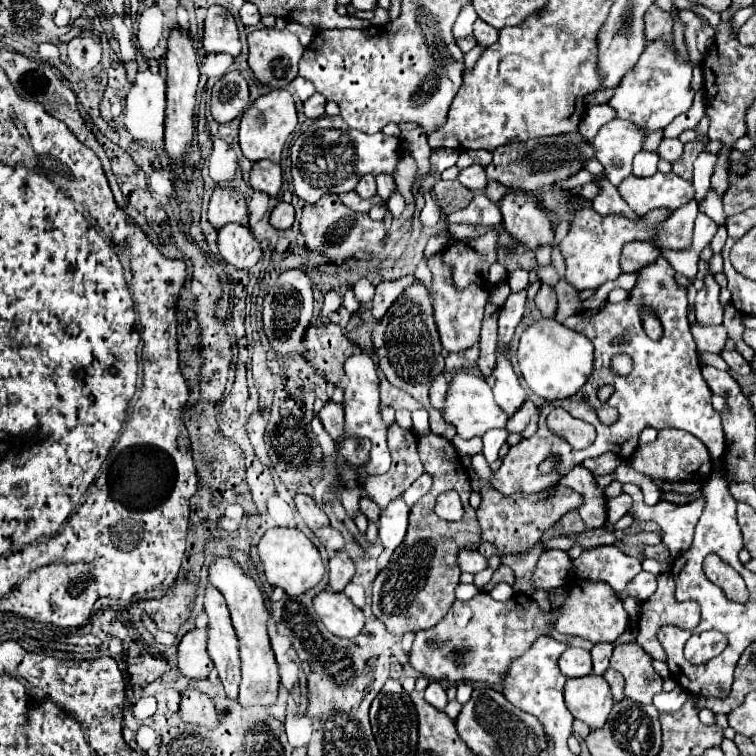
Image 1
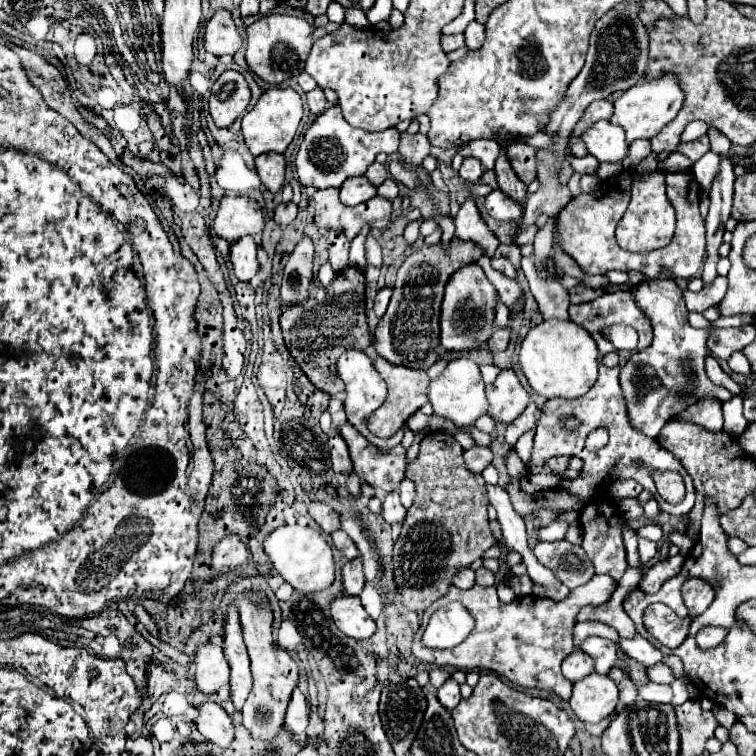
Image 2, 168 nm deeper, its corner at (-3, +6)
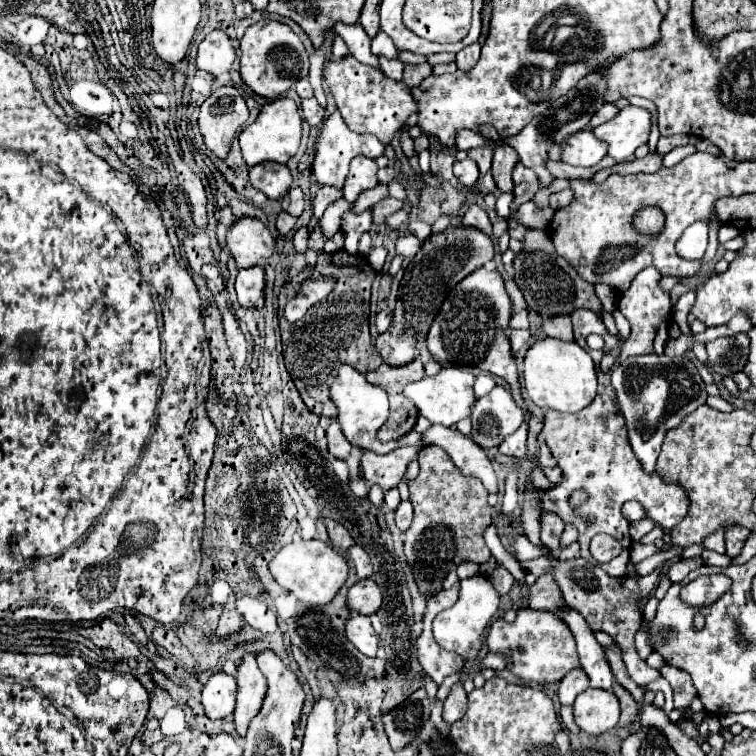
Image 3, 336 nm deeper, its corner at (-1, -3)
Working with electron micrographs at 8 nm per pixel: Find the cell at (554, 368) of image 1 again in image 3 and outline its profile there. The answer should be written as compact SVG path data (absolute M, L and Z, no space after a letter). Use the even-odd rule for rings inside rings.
M553 337L539 339L527 349L523 363L525 363L525 369L523 369L525 389L529 399L537 407L545 411L555 409L565 413L577 413L595 399L597 377L595 377L593 359L575 341L561 341Z

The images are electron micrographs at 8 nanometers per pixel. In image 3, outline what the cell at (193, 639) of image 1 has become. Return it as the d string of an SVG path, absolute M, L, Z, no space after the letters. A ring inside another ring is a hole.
M223 671L213 673L201 691L201 703L205 707L205 715L209 719L223 719L233 713L235 705L235 677Z

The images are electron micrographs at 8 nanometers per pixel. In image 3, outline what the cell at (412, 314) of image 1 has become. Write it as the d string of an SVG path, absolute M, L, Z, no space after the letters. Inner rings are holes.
M449 227L443 233L431 235L419 249L419 253L411 259L411 263L405 267L399 291L397 291L397 303L393 311L393 321L385 333L381 333L375 341L375 347L381 355L381 359L387 365L399 367L415 361L421 357L423 347L427 347L427 335L433 319L437 317L445 297L449 291L463 281L469 273L483 267L487 261L493 259L495 247L493 241L471 227Z

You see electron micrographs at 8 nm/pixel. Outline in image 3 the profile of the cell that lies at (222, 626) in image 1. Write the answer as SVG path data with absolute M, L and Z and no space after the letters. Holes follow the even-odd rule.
M243 655L237 665L237 703L233 711L233 723L243 737L249 721L257 715L265 697L265 677L259 671L253 655Z

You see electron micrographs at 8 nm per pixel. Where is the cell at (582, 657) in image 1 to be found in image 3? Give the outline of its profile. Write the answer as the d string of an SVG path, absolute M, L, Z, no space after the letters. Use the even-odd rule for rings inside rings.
M579 667L579 669L571 669L561 681L559 681L559 701L561 705L573 705L575 697L589 689L589 677L585 675L585 671Z

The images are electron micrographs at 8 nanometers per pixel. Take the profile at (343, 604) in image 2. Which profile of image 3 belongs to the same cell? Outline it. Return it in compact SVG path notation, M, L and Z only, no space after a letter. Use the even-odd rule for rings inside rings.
M351 613L349 619L345 621L345 633L347 633L347 639L365 655L369 657L375 657L375 651L377 651L377 633L369 621L367 615L361 615L361 613Z

